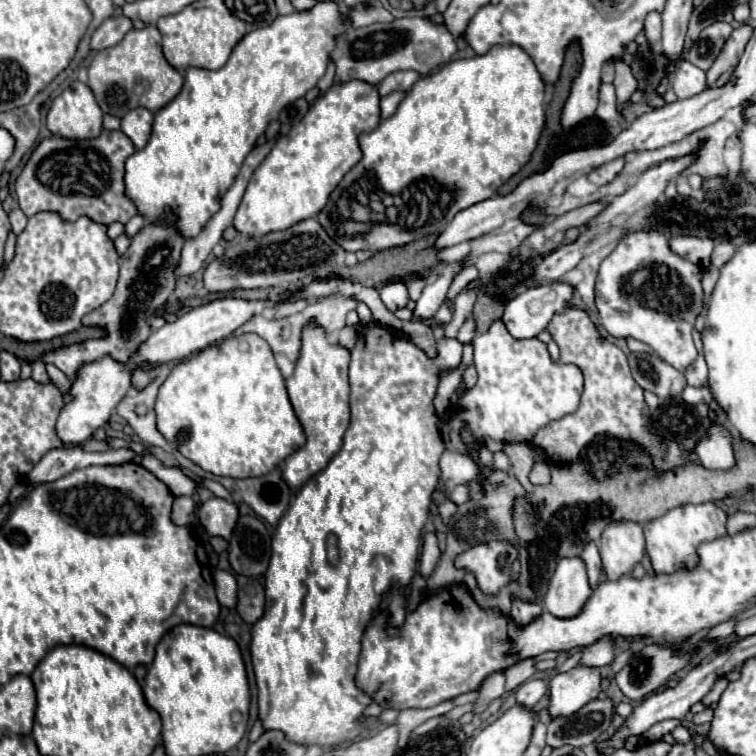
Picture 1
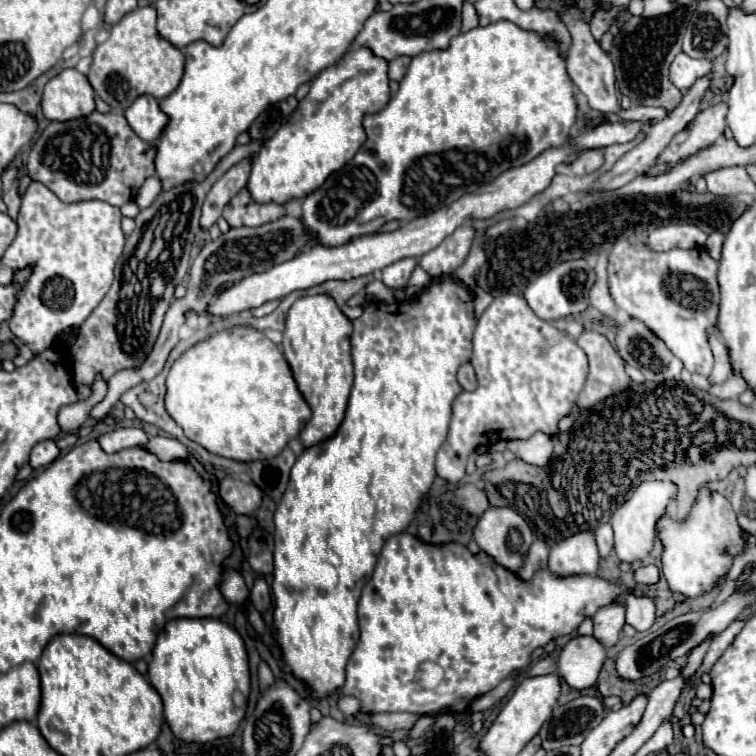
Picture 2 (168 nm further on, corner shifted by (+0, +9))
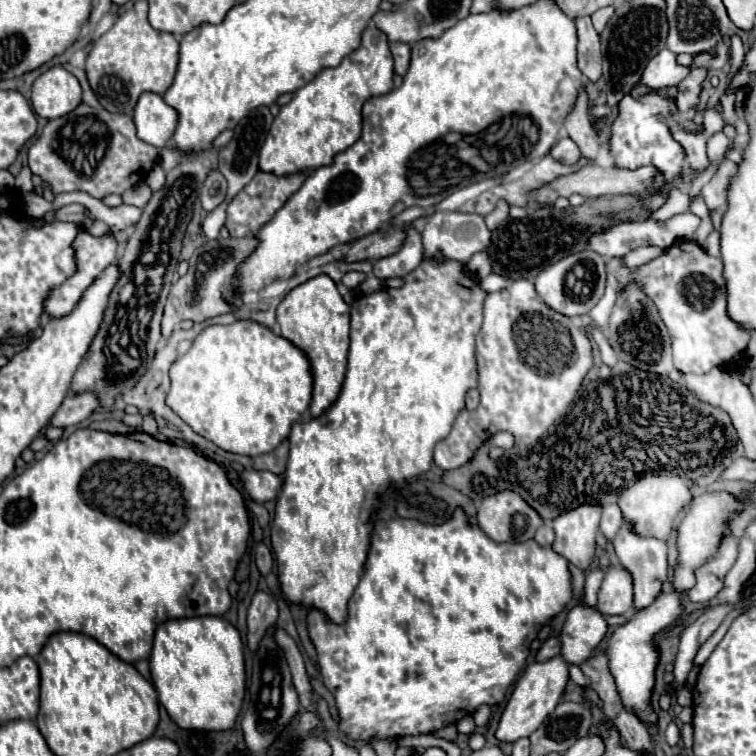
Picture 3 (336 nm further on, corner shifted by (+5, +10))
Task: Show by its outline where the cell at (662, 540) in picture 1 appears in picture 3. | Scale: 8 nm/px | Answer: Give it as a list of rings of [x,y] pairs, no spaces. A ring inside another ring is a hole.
[[[726,536],[718,548],[718,552],[696,572],[696,586],[686,592],[692,602],[708,604],[712,602],[718,592],[724,588],[724,576],[734,566],[738,556],[738,544],[732,536]]]

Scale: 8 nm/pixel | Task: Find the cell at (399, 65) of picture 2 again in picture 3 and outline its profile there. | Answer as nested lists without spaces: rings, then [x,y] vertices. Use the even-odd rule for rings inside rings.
[[[392,42],[390,50],[392,50],[392,56],[394,56],[394,70],[396,70],[396,74],[404,76],[406,70],[408,70],[408,64],[410,64],[410,44],[406,44],[406,42]]]

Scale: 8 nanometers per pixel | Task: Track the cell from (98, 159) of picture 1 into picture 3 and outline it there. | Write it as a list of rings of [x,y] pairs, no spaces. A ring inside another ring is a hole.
[[[80,104],[70,114],[50,120],[28,150],[28,166],[46,180],[54,192],[84,190],[94,198],[122,194],[146,178],[156,166],[160,150],[136,136],[136,126],[126,114],[110,114],[104,108]]]

